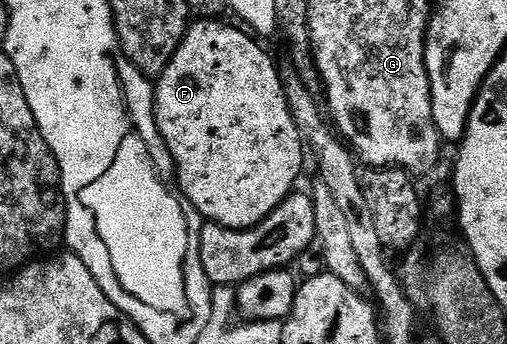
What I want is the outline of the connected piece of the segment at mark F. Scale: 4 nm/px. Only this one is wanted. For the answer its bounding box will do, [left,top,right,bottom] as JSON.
[154,18,305,228]

